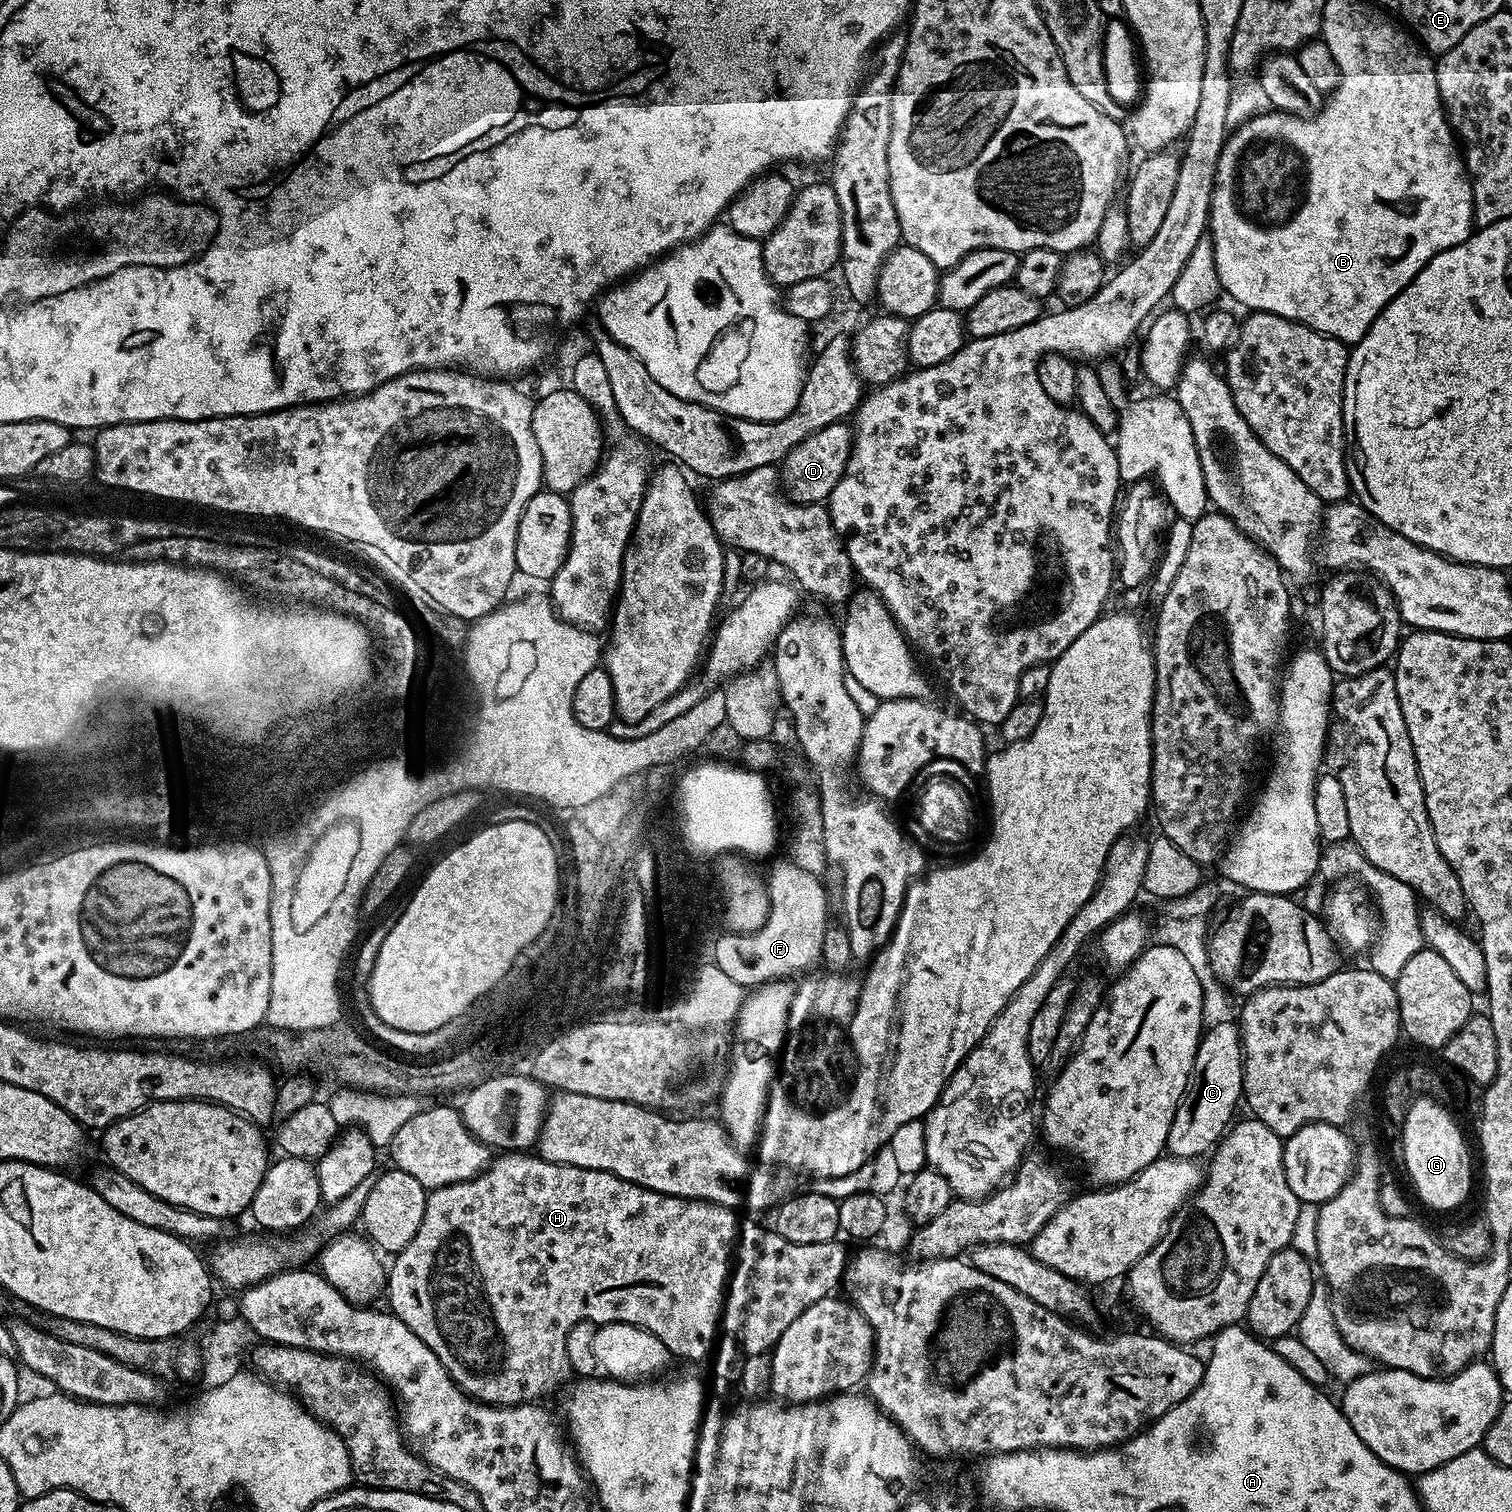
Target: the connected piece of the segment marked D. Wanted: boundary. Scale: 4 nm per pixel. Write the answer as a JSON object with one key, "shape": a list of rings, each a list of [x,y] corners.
{"shape":[[[841,422],[822,426],[814,434],[810,434],[782,462],[782,488],[789,500],[794,504],[819,504],[827,501],[829,494],[838,486],[838,478],[846,470],[846,464],[852,453],[853,429]]]}

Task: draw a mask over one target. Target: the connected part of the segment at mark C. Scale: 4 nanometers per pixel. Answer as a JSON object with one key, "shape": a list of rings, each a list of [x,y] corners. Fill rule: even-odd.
{"shape":[[[1223,1022],[1200,1037],[1188,1089],[1180,1099],[1174,1122],[1170,1122],[1167,1155],[1178,1160],[1196,1160],[1203,1152],[1211,1153],[1233,1123],[1232,1115],[1239,1104],[1241,1107],[1243,1094],[1244,1047],[1240,1044],[1240,1029],[1233,1022]]]}

